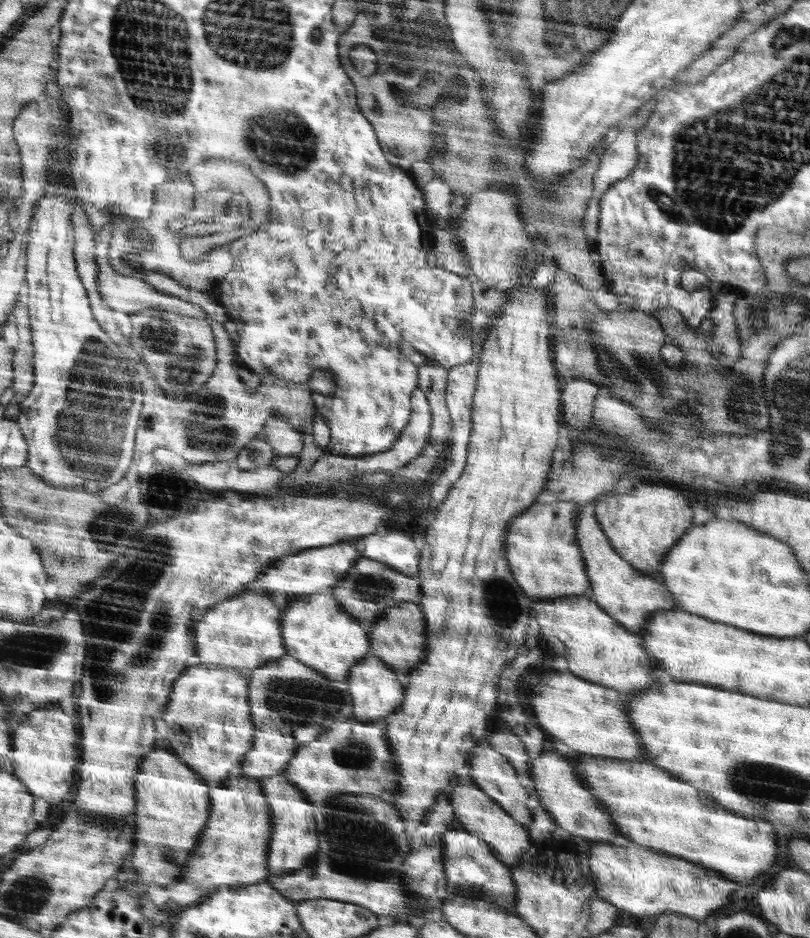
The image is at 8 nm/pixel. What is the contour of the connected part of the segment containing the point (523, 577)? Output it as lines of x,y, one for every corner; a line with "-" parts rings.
538,502
509,522
505,532
505,551
518,586
532,601
549,601
574,595
590,595
590,580
585,571
576,536
578,503

